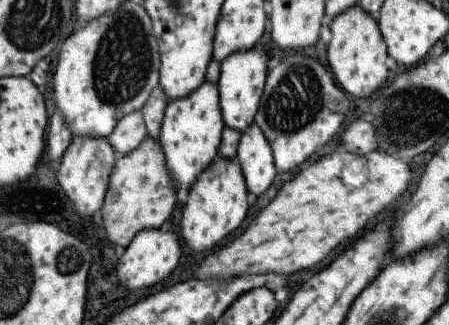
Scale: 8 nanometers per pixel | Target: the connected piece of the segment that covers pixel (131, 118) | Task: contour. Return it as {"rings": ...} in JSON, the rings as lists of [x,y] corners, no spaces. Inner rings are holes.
{"rings":[[[139,110],[125,114],[108,135],[108,142],[116,155],[123,155],[135,149],[146,136],[146,127]]]}

